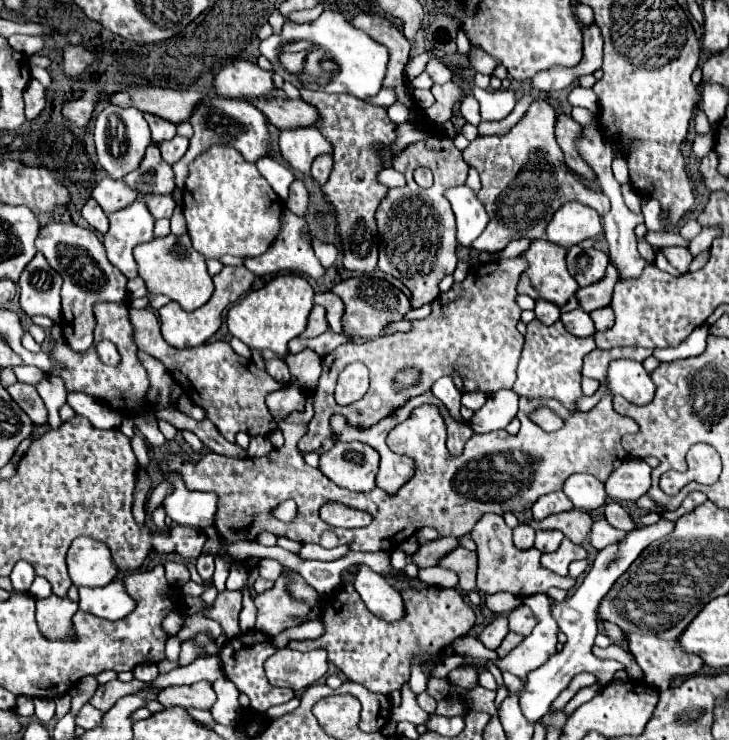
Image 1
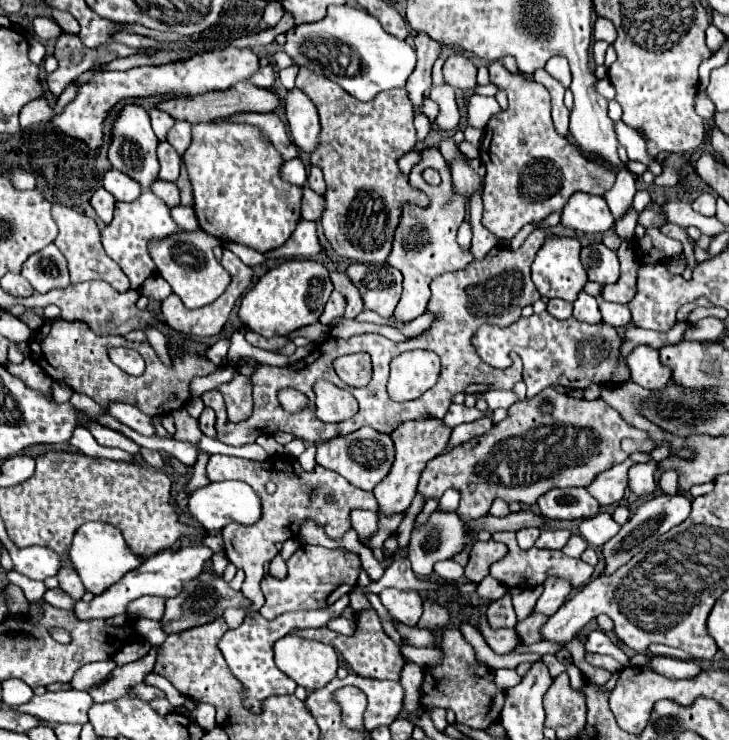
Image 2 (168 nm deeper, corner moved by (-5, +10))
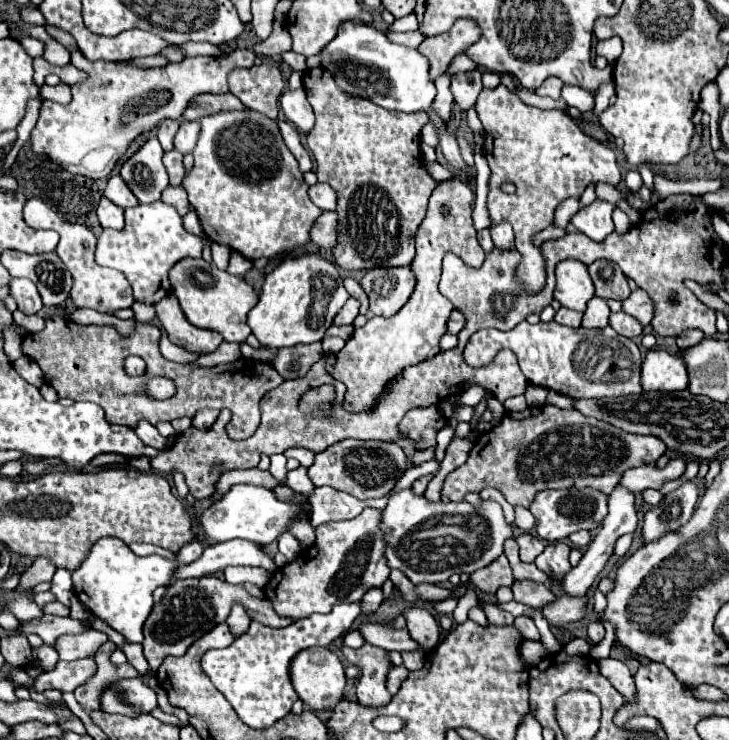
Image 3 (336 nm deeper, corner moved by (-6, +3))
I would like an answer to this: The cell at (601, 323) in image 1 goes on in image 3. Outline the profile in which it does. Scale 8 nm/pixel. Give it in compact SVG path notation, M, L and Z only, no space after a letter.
M623 311L613 313L609 325L611 325L619 335L623 335L623 337L631 337L631 339L635 339L635 337L643 335L643 325L641 325L635 317L631 317L631 315L623 313Z

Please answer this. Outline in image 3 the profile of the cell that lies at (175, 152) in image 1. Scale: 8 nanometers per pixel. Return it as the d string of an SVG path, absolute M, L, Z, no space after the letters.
M183 121L177 135L175 135L175 149L179 149L183 155L191 153L197 143L199 131L201 131L199 121Z

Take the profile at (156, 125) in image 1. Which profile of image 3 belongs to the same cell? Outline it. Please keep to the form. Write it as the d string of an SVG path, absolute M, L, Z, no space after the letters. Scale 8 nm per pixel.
M167 119L167 121L163 121L159 125L157 139L159 139L163 151L171 151L173 149L173 137L175 137L177 129L179 129L179 121L171 121L171 119Z

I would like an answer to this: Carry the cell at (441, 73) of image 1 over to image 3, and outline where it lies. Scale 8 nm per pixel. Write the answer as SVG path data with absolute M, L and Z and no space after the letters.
M469 71L469 73L457 73L453 75L453 81L451 81L451 91L453 91L453 97L455 97L455 103L467 111L475 105L477 101L477 95L481 93L483 89L483 83L481 83L481 71Z

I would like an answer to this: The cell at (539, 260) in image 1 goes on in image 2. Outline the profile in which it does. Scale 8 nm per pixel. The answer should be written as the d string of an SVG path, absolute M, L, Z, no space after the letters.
M548 236L544 240L540 252L536 254L536 260L532 264L532 282L536 284L538 292L544 298L562 298L566 302L574 302L578 292L588 282L586 270L580 264L580 248L582 244L576 238L560 238L560 236Z

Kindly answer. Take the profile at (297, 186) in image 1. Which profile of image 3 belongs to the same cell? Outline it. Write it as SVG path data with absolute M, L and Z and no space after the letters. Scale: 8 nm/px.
M325 211L311 229L311 241L327 251L333 251L337 245L337 213Z

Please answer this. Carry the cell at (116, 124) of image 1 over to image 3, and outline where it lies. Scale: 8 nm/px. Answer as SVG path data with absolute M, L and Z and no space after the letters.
M151 137L129 161L121 167L123 181L131 187L133 195L141 203L155 203L161 199L163 189L169 185L169 177L163 165L163 149L155 137Z

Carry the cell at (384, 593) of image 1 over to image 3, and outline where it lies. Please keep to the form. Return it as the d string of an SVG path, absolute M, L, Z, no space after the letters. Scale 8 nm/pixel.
M411 607L403 611L403 615L407 619L407 629L411 637L419 643L419 647L423 651L433 651L433 647L437 647L437 643L441 641L437 619L425 607Z

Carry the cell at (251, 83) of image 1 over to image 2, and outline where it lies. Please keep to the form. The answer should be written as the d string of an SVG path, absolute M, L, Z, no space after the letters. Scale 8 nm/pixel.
M228 46L224 50L204 52L192 56L184 62L170 62L164 66L138 66L126 72L100 72L92 76L86 84L80 86L78 96L64 108L62 114L54 116L52 122L68 136L80 138L88 144L88 148L98 148L102 144L102 122L110 108L124 100L136 96L154 96L154 94L176 94L176 96L192 96L210 90L228 90L236 82L248 80L252 72L260 68L258 56L250 48L234 48Z

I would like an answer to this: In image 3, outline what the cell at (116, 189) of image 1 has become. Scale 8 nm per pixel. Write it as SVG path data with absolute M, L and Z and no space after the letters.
M113 175L107 183L107 189L105 189L105 197L111 199L115 205L127 209L127 207L133 207L137 205L137 197L131 193L131 189L125 185L125 181L119 177L119 175Z

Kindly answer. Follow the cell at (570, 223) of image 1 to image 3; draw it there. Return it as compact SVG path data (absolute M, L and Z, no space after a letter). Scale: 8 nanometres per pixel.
M593 201L591 205L587 205L585 209L581 209L573 219L571 219L571 225L585 233L589 239L593 241L601 241L605 239L609 233L613 233L613 219L611 219L611 213L613 213L615 205L611 205L609 201Z

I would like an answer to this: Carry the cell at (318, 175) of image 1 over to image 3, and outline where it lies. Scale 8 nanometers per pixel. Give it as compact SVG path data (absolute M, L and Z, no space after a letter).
M317 183L313 187L309 187L309 197L311 201L323 209L323 211L335 211L335 205L337 205L337 193L325 185L325 183Z

